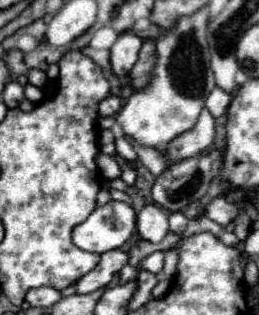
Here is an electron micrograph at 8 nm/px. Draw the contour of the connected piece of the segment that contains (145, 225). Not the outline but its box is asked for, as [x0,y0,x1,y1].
[137,205,169,241]

